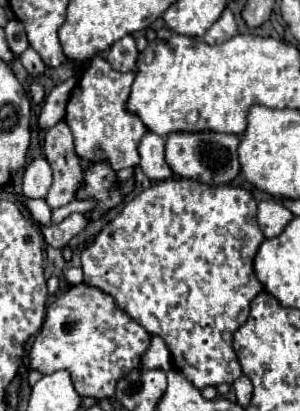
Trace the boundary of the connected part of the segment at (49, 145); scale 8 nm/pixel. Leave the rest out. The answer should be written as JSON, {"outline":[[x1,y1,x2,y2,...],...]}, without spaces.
{"outline":[[63,120,45,134,43,154,53,170,53,184,45,202,55,210,69,204,75,198,77,188,83,184,83,169,73,148,73,136]]}

